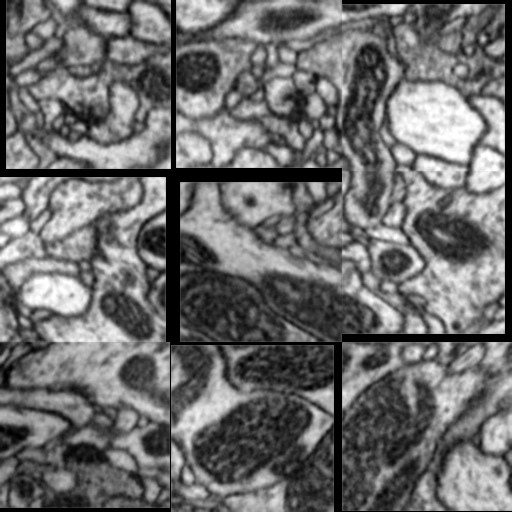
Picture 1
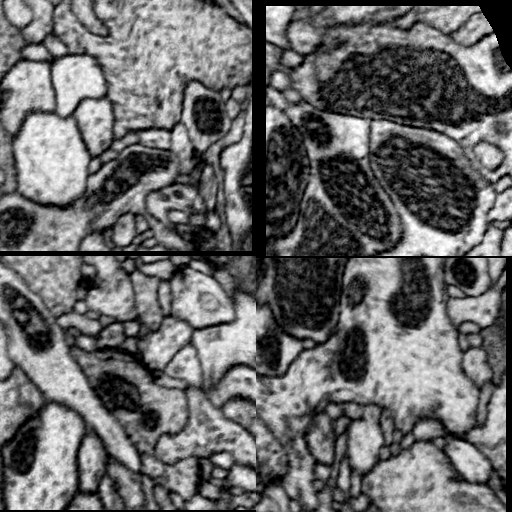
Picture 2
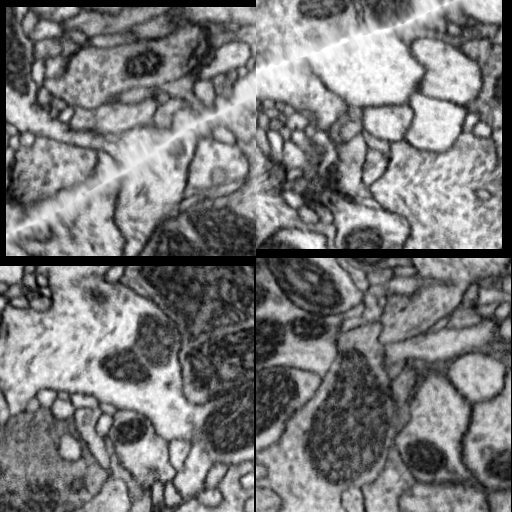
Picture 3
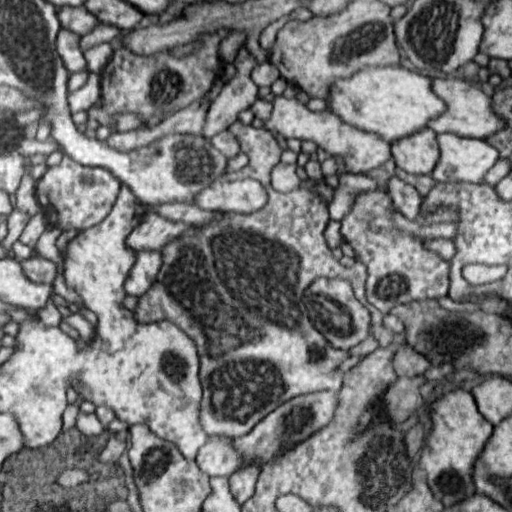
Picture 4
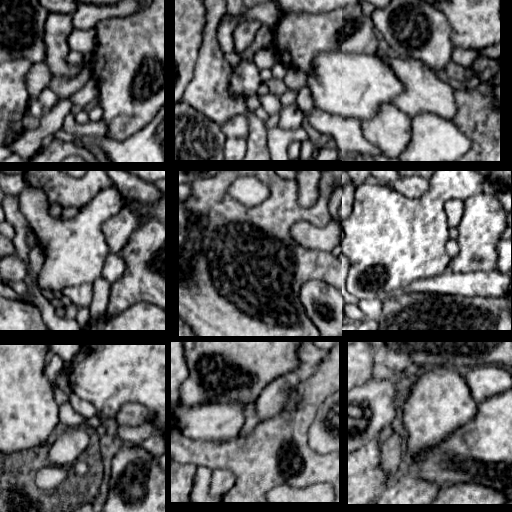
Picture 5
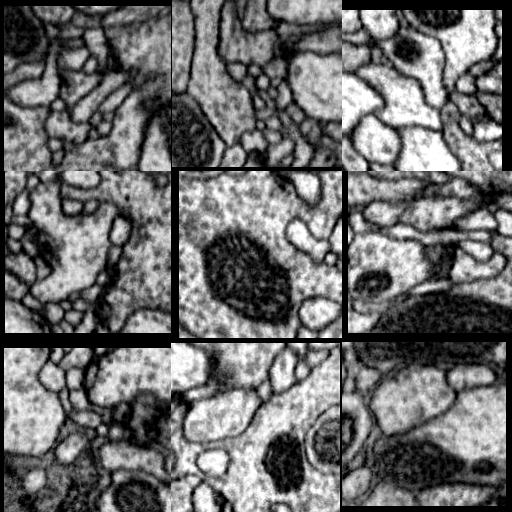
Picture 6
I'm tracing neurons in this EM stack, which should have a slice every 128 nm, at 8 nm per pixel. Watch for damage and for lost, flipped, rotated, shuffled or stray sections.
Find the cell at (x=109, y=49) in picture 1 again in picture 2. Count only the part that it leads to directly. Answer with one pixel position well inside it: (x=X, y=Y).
(x=37, y=342)

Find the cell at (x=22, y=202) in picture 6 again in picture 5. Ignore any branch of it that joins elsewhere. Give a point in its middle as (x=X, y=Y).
(x=10, y=183)

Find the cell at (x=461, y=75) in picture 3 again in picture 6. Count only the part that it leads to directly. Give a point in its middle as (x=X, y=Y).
(x=407, y=106)

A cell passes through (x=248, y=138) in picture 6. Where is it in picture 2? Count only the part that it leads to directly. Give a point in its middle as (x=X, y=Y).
(x=157, y=347)

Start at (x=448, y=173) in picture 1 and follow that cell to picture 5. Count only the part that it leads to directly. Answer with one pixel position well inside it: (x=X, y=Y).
(x=392, y=132)

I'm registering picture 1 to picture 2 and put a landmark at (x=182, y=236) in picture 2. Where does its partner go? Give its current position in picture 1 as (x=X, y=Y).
(x=306, y=210)

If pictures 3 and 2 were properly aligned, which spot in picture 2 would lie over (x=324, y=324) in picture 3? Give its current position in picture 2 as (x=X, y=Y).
(x=316, y=141)

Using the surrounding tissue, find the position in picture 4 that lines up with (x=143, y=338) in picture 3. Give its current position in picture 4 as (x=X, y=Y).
(x=172, y=359)

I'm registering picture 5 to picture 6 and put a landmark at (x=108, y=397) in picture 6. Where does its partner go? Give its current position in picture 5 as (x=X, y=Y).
(x=99, y=395)

